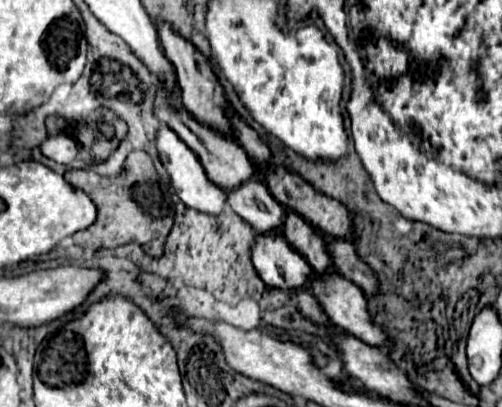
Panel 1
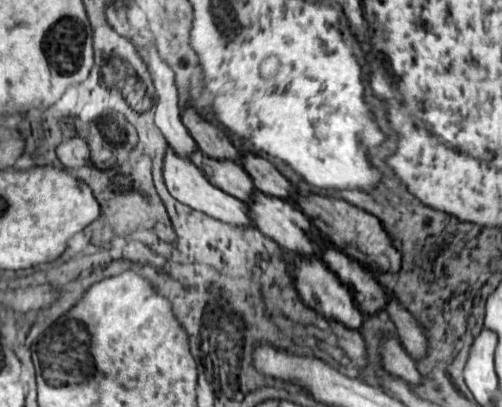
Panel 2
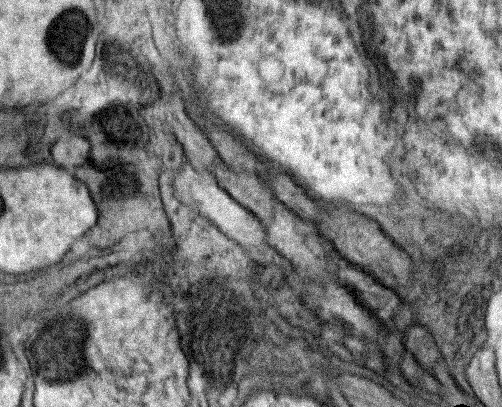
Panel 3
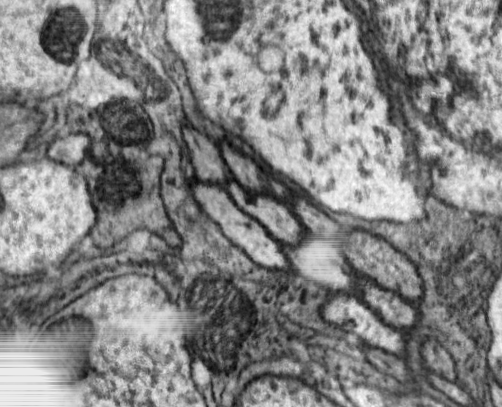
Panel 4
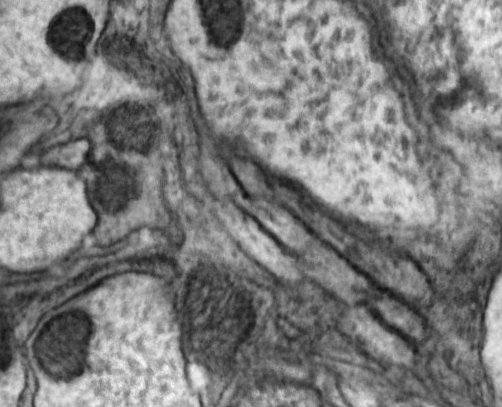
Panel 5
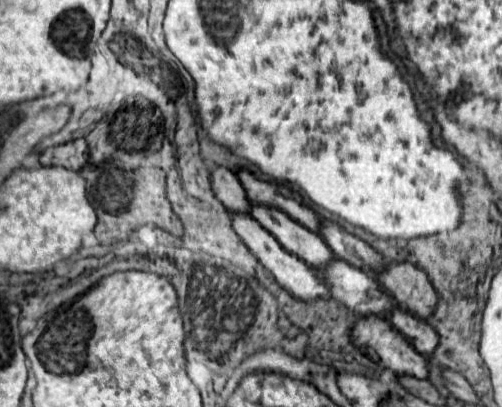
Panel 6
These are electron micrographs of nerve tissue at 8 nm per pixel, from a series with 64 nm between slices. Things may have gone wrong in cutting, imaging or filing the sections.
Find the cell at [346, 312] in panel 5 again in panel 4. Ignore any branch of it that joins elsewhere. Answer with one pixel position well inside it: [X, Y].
[351, 314]

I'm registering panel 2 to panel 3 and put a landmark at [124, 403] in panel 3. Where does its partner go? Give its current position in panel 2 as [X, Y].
[131, 405]

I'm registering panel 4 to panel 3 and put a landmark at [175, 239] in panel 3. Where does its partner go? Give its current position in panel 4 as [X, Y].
[176, 241]

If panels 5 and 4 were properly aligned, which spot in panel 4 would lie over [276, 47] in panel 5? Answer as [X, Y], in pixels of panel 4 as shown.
[276, 35]

